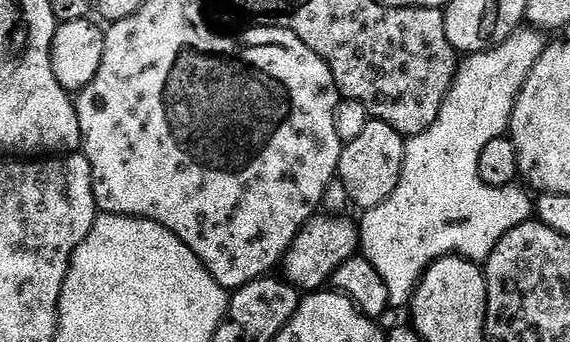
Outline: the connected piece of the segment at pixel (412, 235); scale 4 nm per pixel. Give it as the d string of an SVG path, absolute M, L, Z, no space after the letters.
M518 29L514 31L511 37L507 37L507 41L503 41L498 47L492 47L490 51L478 51L470 54L469 59L460 64L457 77L450 87L447 97L443 101L443 105L439 109L439 117L435 117L433 124L426 131L412 136L405 144L405 164L401 166L401 180L397 183L397 188L391 193L391 197L387 197L378 207L368 208L364 212L365 215L359 219L359 230L361 232L360 250L363 252L364 258L371 260L375 265L375 269L379 273L379 277L383 277L383 281L387 285L387 293L389 294L390 304L394 308L406 306L407 297L412 296L415 288L422 281L422 276L430 267L430 264L436 262L441 256L450 253L460 253L469 260L484 261L488 259L489 254L495 249L495 245L503 238L511 229L515 229L520 223L530 222L531 216L534 214L535 207L523 192L517 188L517 185L508 187L492 187L487 185L481 179L479 173L479 157L483 153L483 149L487 145L487 141L495 141L502 138L508 132L509 118L513 115L513 106L517 104L517 94L521 91L527 81L527 77L531 73L531 69L539 61L539 57L545 51L547 39L544 39L542 32L537 29Z

